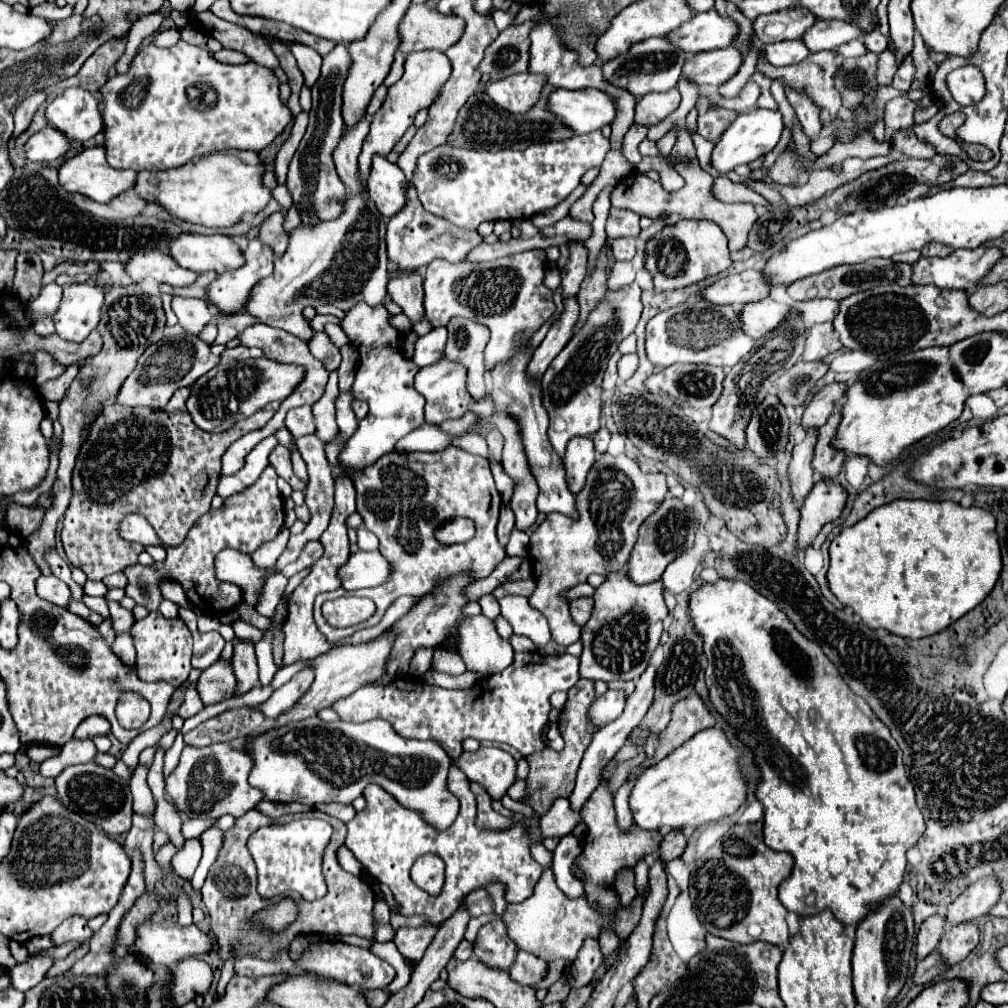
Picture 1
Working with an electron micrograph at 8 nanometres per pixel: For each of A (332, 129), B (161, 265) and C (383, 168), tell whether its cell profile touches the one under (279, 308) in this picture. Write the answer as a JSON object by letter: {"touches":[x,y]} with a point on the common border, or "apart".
{"A":{"touches":[328,220]},"B":"apart","C":{"touches":[374,204]}}

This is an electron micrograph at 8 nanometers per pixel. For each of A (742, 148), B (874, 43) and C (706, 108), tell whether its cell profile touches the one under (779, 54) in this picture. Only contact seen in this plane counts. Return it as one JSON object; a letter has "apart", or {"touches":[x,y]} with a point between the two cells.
{"A":"apart","B":"apart","C":"apart"}

